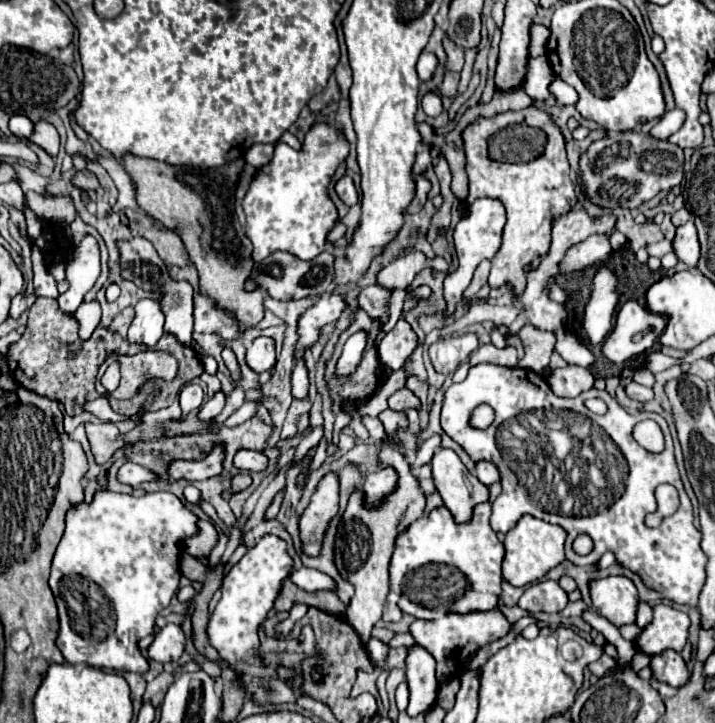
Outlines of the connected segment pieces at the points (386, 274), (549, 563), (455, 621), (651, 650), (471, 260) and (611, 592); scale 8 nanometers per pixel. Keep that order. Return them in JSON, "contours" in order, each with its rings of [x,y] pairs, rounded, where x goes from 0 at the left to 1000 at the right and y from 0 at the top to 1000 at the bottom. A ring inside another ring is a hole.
{"contours":[[[[580,347],[580,350],[569,350],[566,355],[550,361],[547,367],[541,367],[530,380],[527,389],[538,397],[547,400],[555,408],[555,418],[545,415],[545,437],[544,444],[536,451],[533,459],[524,470],[524,480],[529,481],[536,466],[554,450],[564,430],[566,415],[566,397],[578,389],[578,383],[589,375],[589,372],[608,371],[617,378],[625,379],[628,373],[627,362],[615,354],[606,358],[597,358],[592,350]]],[[[734,712],[723,721],[723,726],[706,743],[706,773],[703,773],[703,801],[720,812],[731,812],[745,806],[768,793],[768,787],[779,784],[790,776],[790,734],[782,726],[762,723],[743,712]]],[[[698,842],[678,845],[678,848],[653,848],[653,851],[639,851],[639,848],[625,848],[617,856],[608,859],[592,859],[583,856],[575,864],[575,878],[580,881],[583,892],[597,898],[606,911],[611,914],[611,936],[614,942],[622,942],[625,936],[636,936],[642,923],[650,923],[656,909],[664,906],[676,892],[706,881],[715,870],[715,862],[706,856],[706,851]]],[[[916,837],[913,840],[913,859],[897,873],[891,884],[894,900],[905,906],[919,906],[930,898],[952,898],[961,889],[964,878],[964,853],[936,837]]],[[[667,275],[662,281],[659,297],[639,308],[634,328],[636,328],[636,347],[639,347],[639,355],[642,355],[642,369],[639,369],[636,378],[625,380],[622,394],[620,394],[620,408],[622,408],[622,416],[625,416],[625,433],[628,436],[636,430],[636,422],[645,416],[648,402],[656,397],[664,369],[676,358],[690,358],[690,353],[695,350],[695,344],[701,339],[703,311],[706,311],[706,286],[692,275]]],[[[866,795],[827,804],[827,826],[829,845],[855,859],[860,867],[888,862],[894,823],[877,798]]]]}

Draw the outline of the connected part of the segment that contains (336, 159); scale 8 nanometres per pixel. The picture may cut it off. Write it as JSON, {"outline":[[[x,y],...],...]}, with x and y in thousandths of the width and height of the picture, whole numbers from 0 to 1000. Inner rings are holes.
{"outline":[[[449,167],[438,170],[418,209],[401,198],[385,198],[382,220],[357,239],[337,281],[345,300],[343,325],[354,336],[354,361],[368,361],[385,347],[401,347],[424,361],[435,361],[455,347],[455,328],[471,306],[471,286],[457,259],[485,214],[488,198],[480,184],[469,173]]]}

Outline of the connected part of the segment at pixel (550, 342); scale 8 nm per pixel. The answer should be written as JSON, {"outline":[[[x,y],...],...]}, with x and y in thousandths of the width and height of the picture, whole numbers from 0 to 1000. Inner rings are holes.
{"outline":[[[734,450],[720,461],[729,469],[734,483],[734,497],[726,499],[729,510],[745,510],[754,516],[768,505],[768,494],[776,480],[776,463],[768,458],[754,458],[743,450]]]}

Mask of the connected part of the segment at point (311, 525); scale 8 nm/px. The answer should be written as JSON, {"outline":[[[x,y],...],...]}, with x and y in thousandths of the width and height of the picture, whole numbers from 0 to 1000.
{"outline":[[[455,654],[443,668],[443,676],[427,701],[418,729],[421,729],[421,748],[424,765],[446,768],[452,737],[474,707],[474,660],[471,654]]]}

